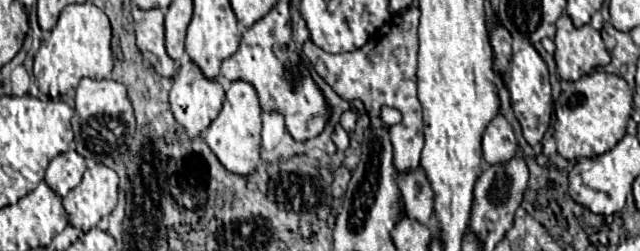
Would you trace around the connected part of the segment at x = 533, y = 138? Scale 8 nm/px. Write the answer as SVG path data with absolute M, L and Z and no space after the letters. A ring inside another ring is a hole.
M527 45L525 49L513 53L513 57L511 57L511 79L509 79L507 89L511 95L513 113L523 127L523 137L533 147L543 139L543 135L549 127L549 121L551 121L551 111L553 111L549 71L547 71L543 57L537 53L537 49L533 45Z

